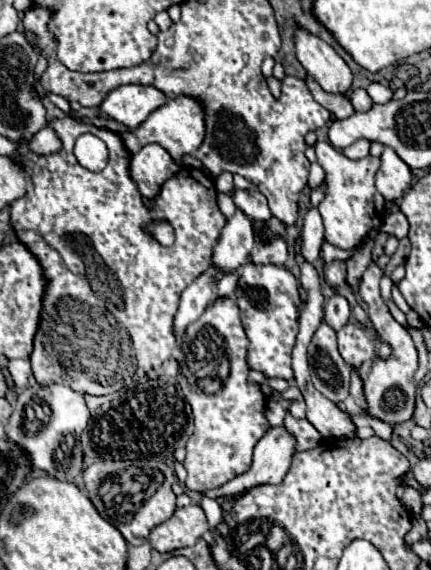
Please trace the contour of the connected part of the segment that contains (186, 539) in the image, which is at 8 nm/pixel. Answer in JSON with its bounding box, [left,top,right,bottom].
[147,505,209,553]

